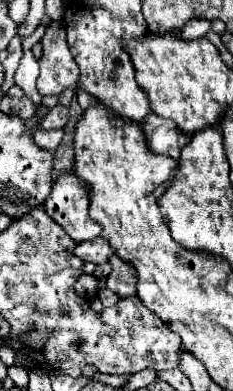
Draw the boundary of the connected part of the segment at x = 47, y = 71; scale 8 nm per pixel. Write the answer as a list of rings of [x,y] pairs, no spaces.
[[[49,22],[45,36],[41,38],[43,56],[39,60],[41,74],[37,78],[37,90],[41,96],[61,94],[65,88],[75,88],[79,68],[69,52],[63,22]]]

